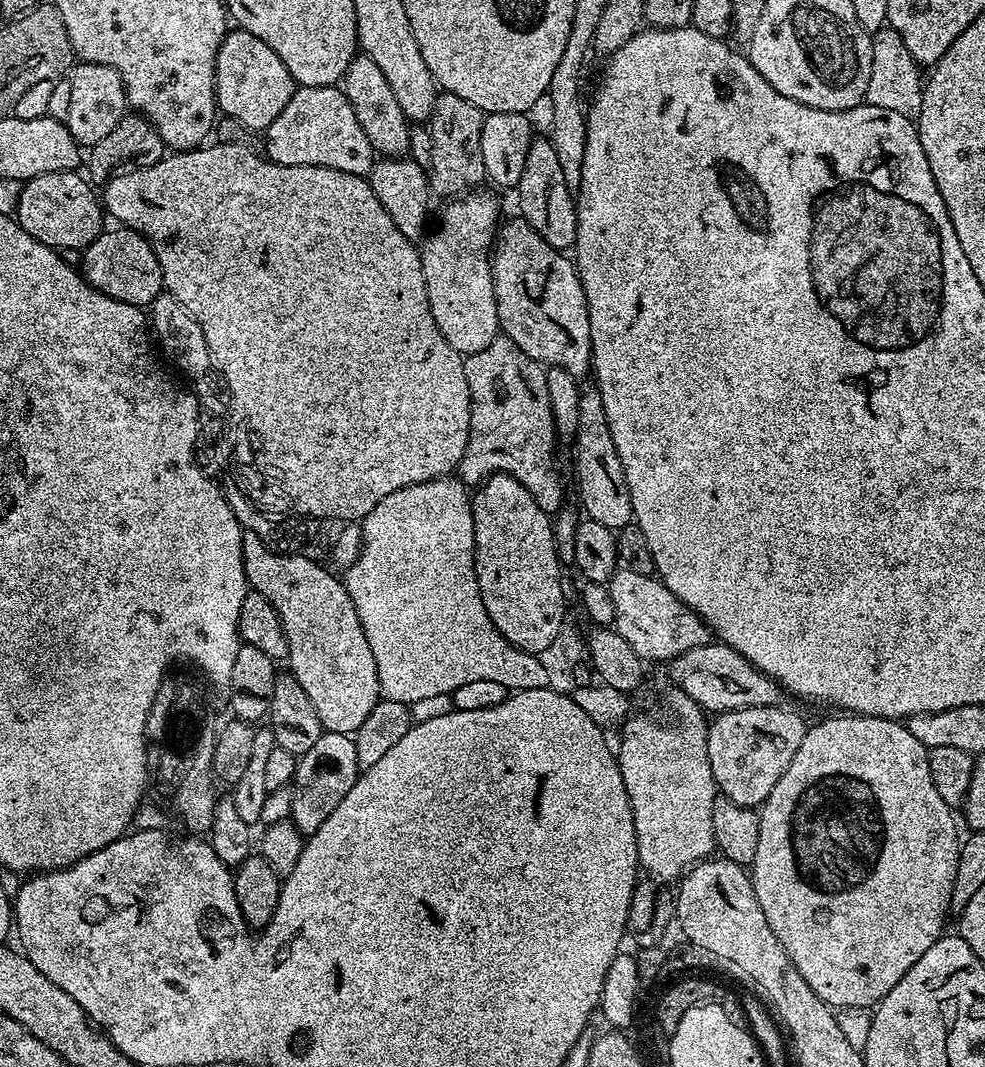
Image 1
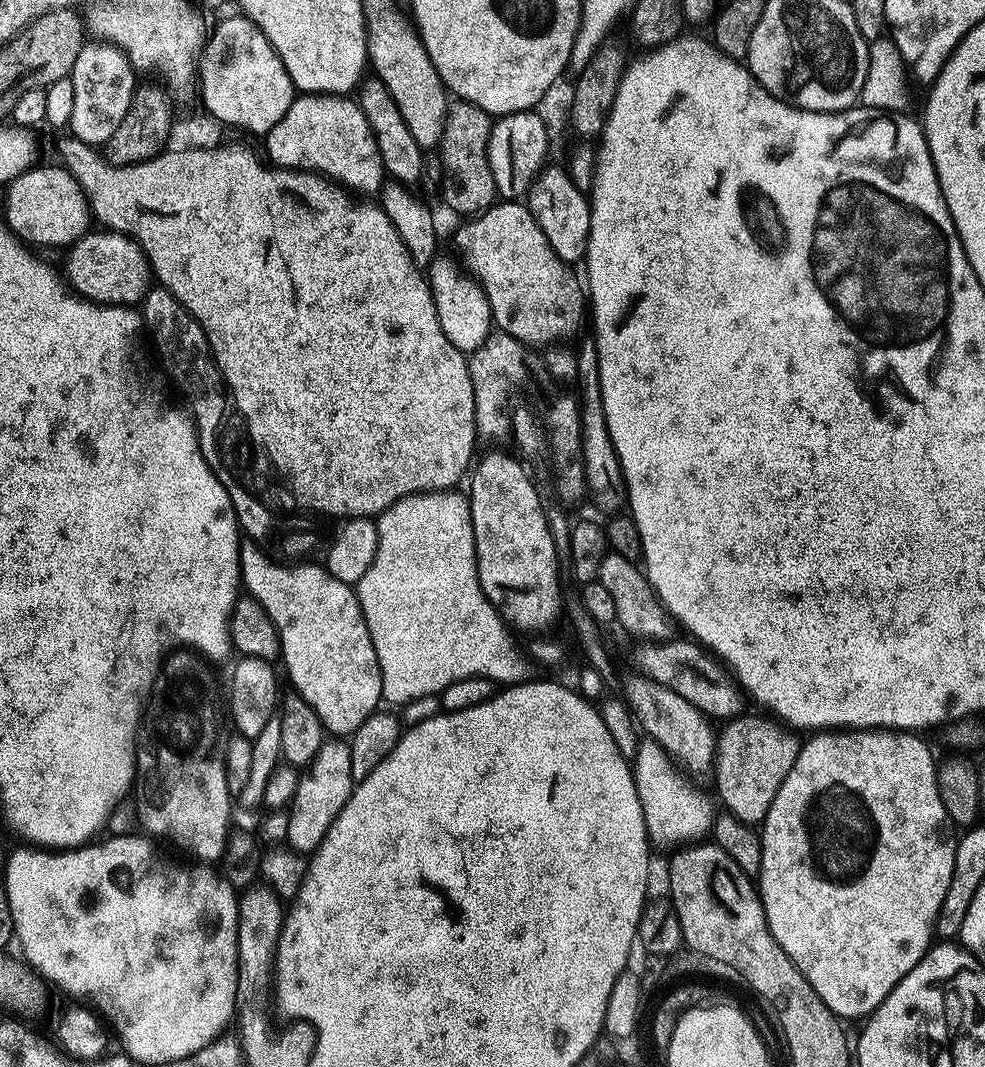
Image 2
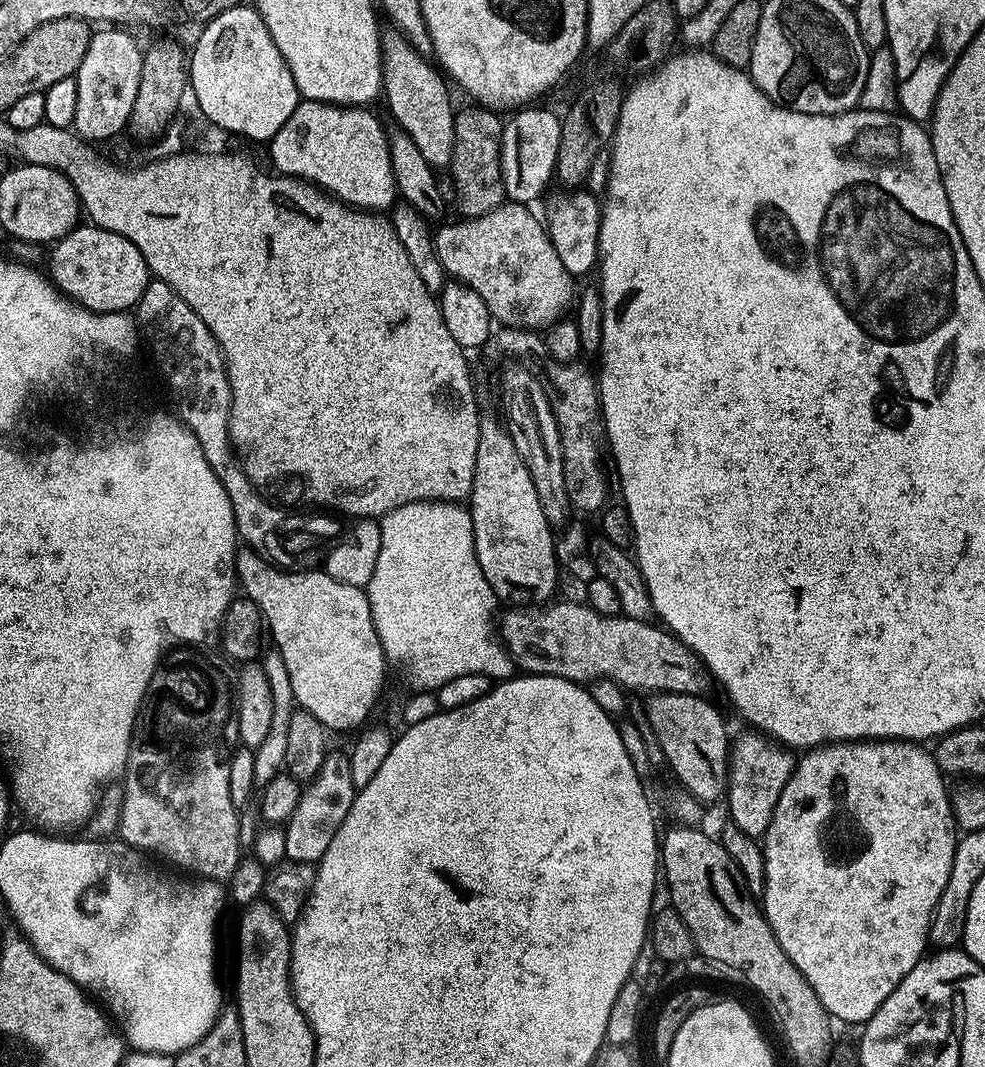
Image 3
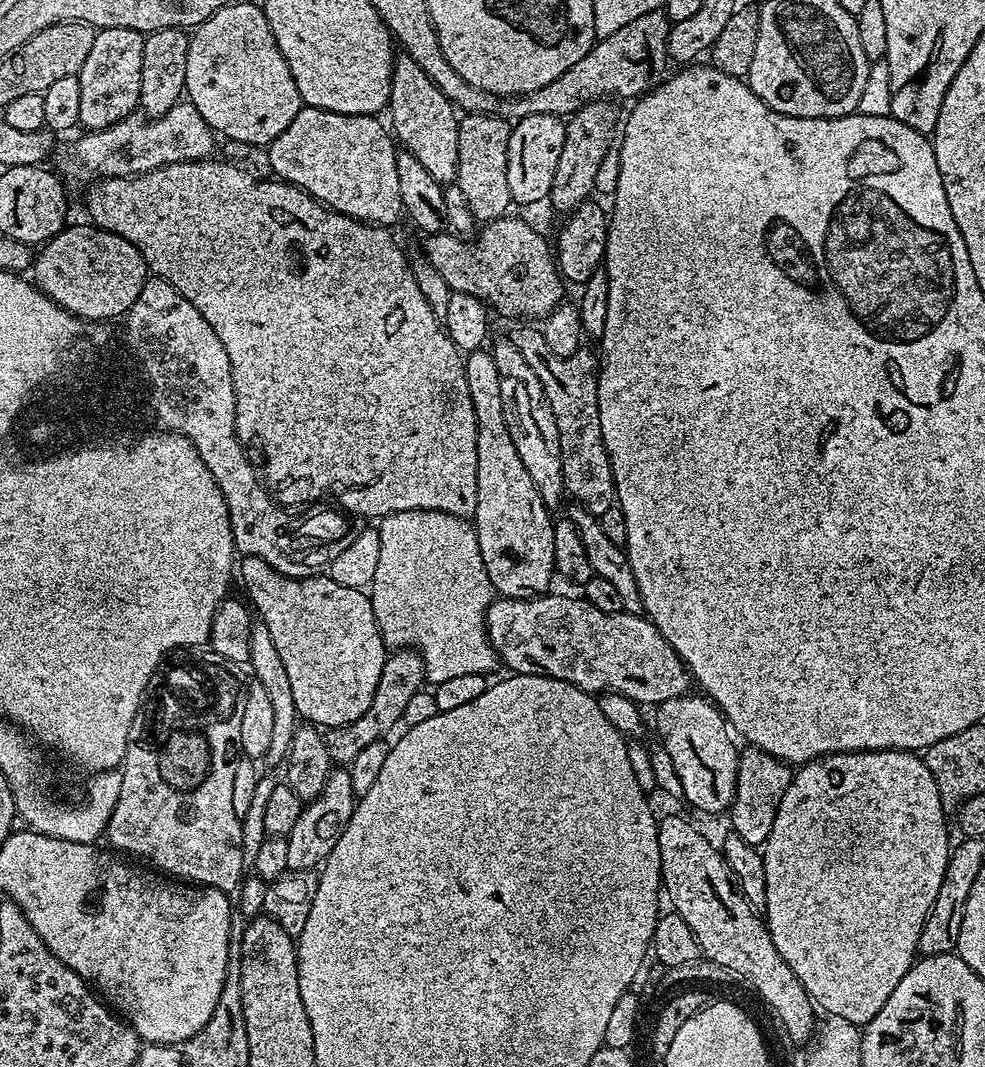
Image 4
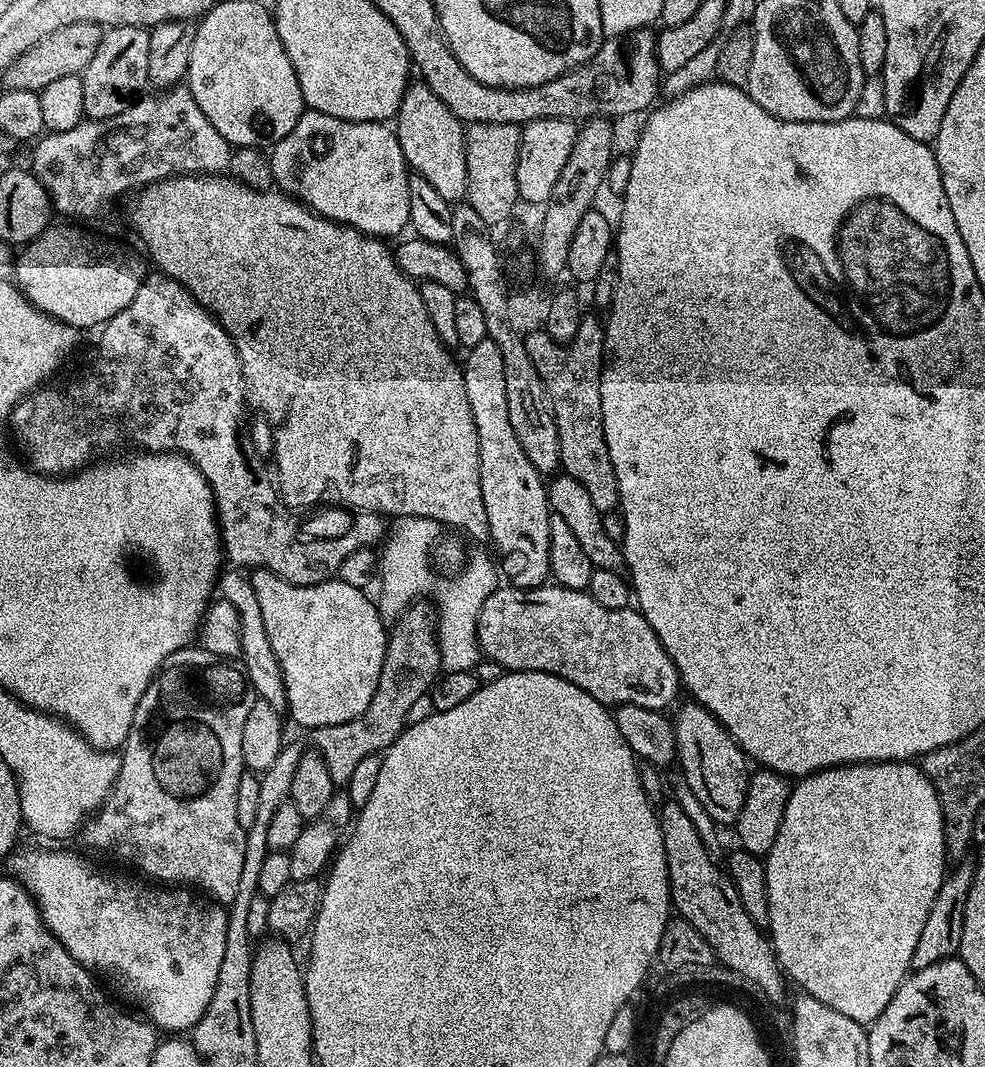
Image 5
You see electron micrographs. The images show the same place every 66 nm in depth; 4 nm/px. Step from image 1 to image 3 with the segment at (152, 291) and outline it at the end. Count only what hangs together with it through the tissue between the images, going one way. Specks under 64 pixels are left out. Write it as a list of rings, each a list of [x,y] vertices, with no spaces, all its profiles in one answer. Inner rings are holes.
[[[77,226],[70,234],[55,241],[50,252],[52,283],[83,308],[95,312],[128,312],[128,304],[139,305],[149,282],[146,258],[142,258],[138,246],[122,238],[122,234],[95,226],[84,227]]]

